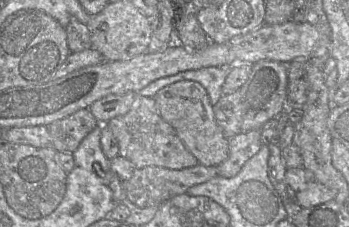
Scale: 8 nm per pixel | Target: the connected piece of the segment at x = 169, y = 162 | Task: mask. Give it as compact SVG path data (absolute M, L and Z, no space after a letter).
M137 95L130 110L124 115L112 118L108 127L118 143L119 155L127 159L135 169L157 166L180 170L199 164L174 128L160 116L153 98Z

